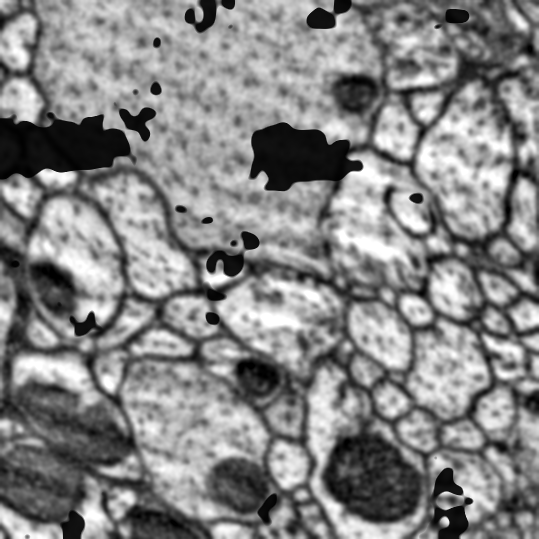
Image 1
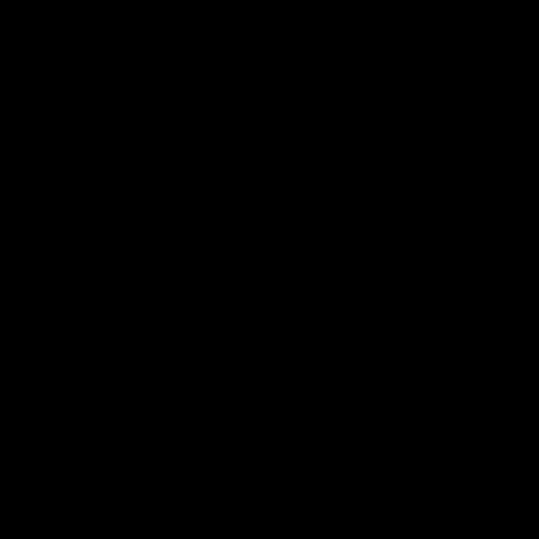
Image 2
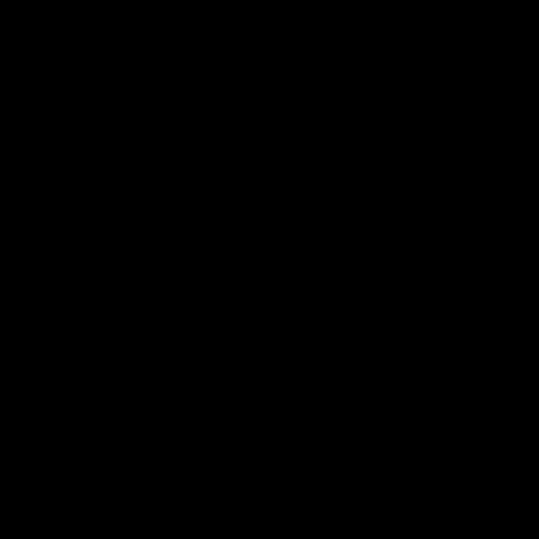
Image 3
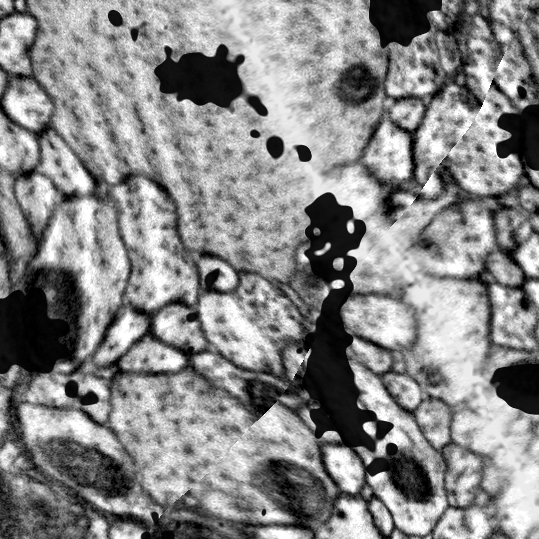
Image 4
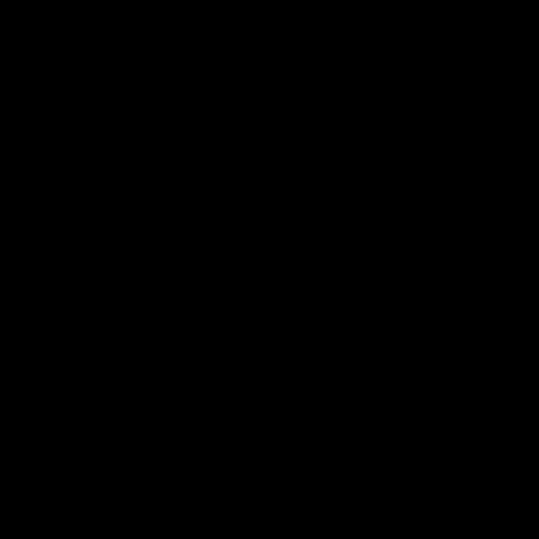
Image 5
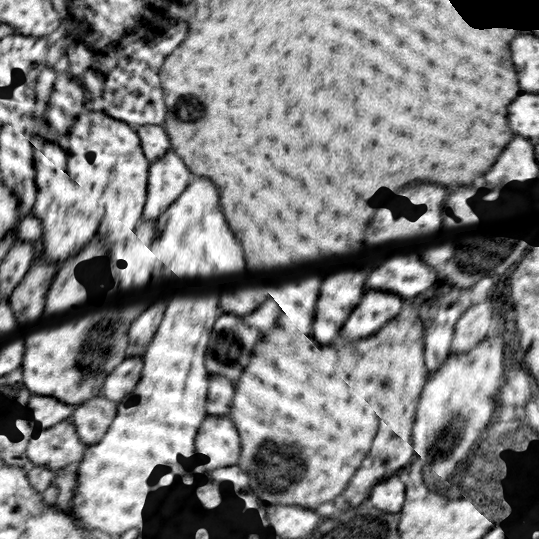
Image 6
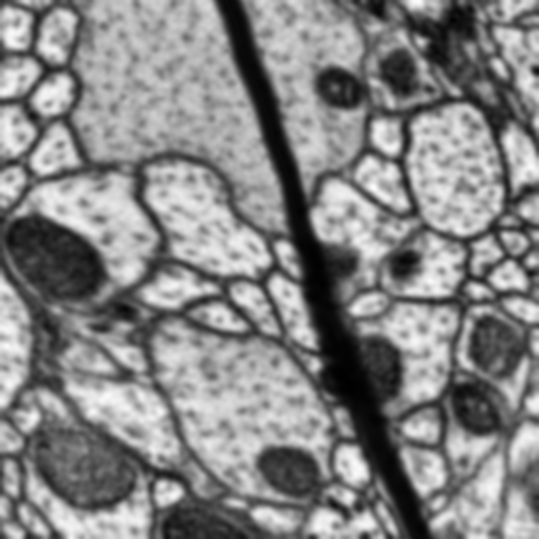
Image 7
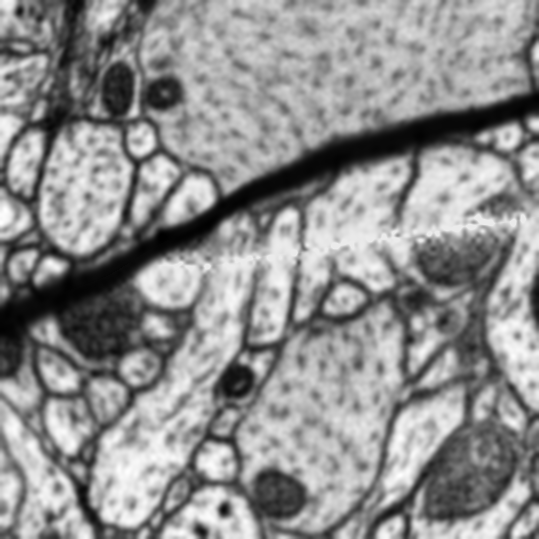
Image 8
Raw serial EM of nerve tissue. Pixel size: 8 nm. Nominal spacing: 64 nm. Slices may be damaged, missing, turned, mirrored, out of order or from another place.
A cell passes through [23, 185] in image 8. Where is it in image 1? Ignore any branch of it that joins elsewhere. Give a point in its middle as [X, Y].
[525, 210]

